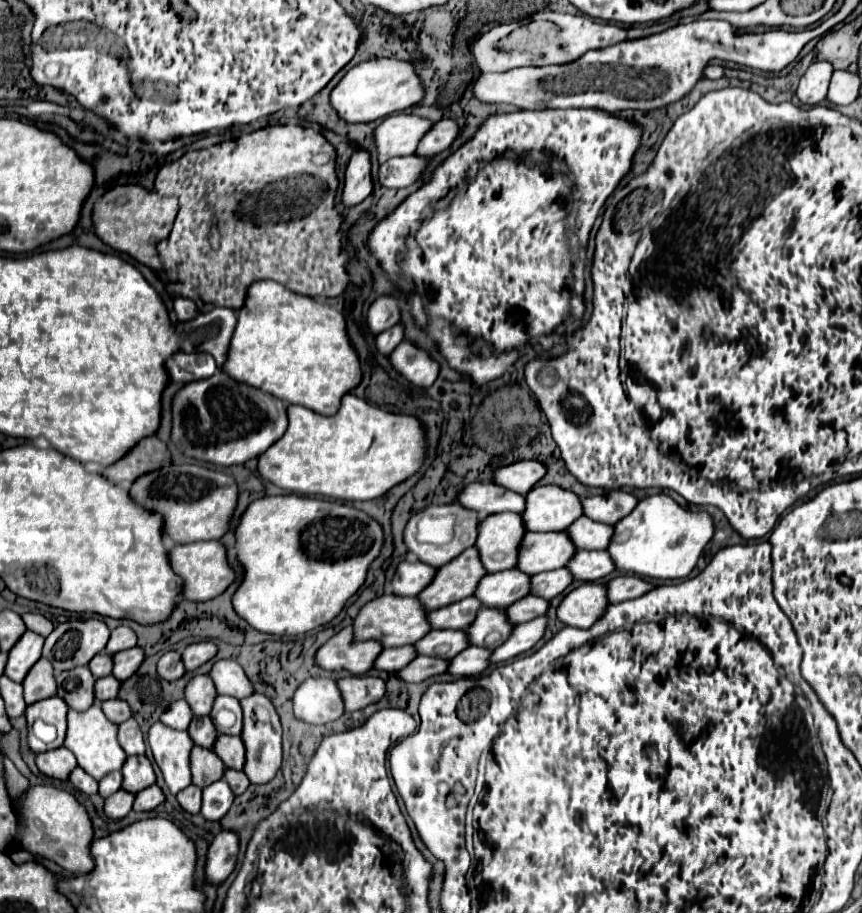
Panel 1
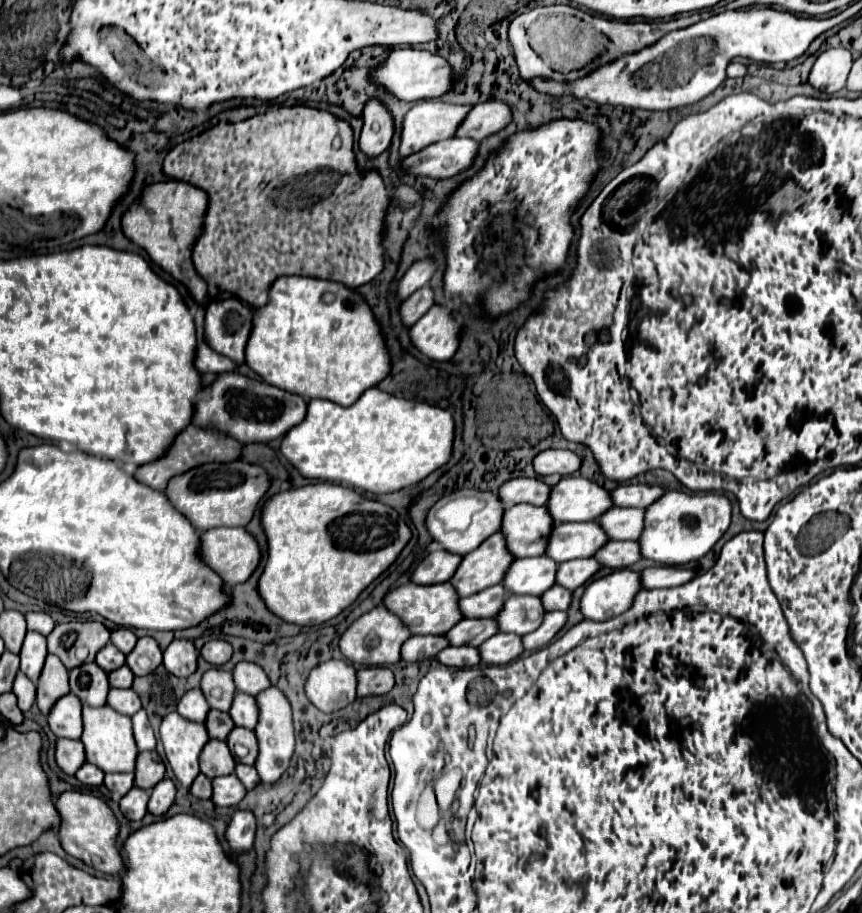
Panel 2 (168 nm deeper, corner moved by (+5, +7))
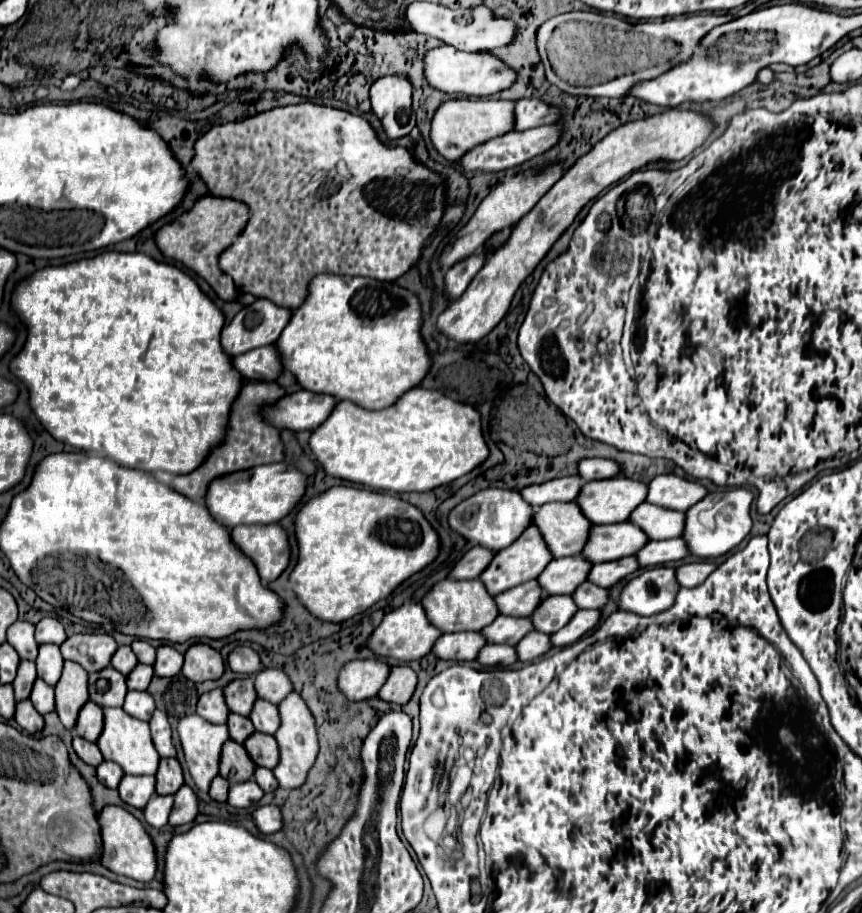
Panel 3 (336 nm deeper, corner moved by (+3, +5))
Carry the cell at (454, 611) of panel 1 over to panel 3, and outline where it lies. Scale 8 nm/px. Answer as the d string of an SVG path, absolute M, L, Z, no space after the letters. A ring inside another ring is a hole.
M528 580L504 594L498 594L496 604L500 606L500 614L530 616L546 596L548 594L542 590L542 586L536 580Z

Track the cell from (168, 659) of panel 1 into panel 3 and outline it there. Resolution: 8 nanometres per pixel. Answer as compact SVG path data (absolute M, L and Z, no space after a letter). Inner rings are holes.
M196 644L186 652L182 674L192 682L218 680L226 670L222 654L206 644Z

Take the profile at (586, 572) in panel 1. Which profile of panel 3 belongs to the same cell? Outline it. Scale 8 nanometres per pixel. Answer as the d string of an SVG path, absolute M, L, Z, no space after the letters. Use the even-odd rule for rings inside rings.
M672 538L672 540L652 540L648 542L648 546L644 546L644 550L640 550L640 554L636 554L640 566L658 566L658 564L666 564L666 562L678 562L688 558L692 552L688 550L688 544L684 542L684 538Z

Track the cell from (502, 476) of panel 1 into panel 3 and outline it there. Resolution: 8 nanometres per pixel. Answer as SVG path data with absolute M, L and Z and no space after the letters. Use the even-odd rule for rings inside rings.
M586 458L586 460L580 460L578 468L580 468L580 476L586 482L614 478L614 476L620 476L620 472L622 472L618 462L606 460L606 458Z

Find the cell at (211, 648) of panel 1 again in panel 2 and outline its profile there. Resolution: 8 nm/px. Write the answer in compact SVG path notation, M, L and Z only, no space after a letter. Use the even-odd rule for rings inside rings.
M210 640L210 642L206 642L206 644L202 646L200 656L202 656L206 662L210 662L210 664L220 666L220 664L224 664L226 660L230 660L230 656L232 656L232 646L230 646L226 640Z

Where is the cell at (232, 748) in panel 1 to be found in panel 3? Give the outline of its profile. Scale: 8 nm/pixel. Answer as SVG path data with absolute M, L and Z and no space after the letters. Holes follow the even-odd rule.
M256 732L252 734L252 738L248 738L248 742L244 742L244 746L248 754L258 762L258 766L264 766L270 770L276 768L280 760L280 750L278 750L278 742L274 736Z

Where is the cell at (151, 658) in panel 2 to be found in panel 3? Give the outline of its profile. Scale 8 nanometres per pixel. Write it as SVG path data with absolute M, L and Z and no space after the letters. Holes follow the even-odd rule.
M160 646L158 648L158 656L156 656L156 676L176 676L180 674L184 664L184 654L180 654L178 650L174 650L172 646Z

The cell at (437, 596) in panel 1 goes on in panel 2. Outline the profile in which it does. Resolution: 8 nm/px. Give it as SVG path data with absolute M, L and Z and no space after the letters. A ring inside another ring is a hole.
M496 532L486 538L474 552L462 556L460 566L448 582L454 586L458 596L476 594L488 586L500 584L512 560L514 558L510 558L510 552L506 552L502 534Z

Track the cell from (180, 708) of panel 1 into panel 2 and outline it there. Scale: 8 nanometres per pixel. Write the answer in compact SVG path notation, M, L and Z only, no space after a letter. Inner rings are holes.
M192 688L188 690L180 702L176 704L176 712L186 718L186 720L194 720L194 722L204 722L206 718L206 712L208 712L208 704L200 692L200 688Z

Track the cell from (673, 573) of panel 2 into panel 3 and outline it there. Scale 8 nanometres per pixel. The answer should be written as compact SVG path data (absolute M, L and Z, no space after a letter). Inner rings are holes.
M692 562L692 564L684 564L676 570L678 582L684 588L694 588L698 584L702 584L714 570L718 568L718 564L714 562Z

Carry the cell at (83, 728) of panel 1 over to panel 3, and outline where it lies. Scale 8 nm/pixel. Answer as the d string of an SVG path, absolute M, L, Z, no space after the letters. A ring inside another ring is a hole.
M122 708L104 710L104 734L98 738L98 746L104 754L104 760L112 760L122 766L126 774L156 774L160 766L160 754L154 748L150 726L148 722L140 722L138 718L132 718Z

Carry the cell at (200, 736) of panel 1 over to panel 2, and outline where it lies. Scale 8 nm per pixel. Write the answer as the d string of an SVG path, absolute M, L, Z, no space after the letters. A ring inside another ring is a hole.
M210 710L204 724L206 724L208 736L216 740L226 740L228 732L234 728L234 722L230 720L228 712L220 712L220 710Z

